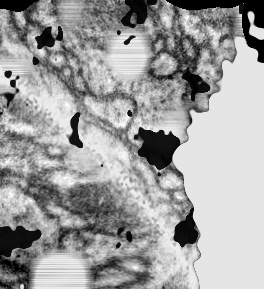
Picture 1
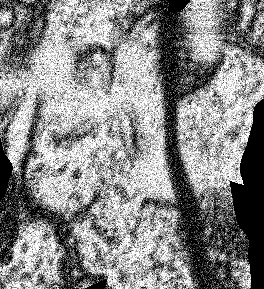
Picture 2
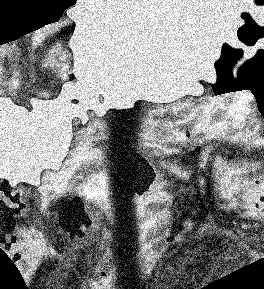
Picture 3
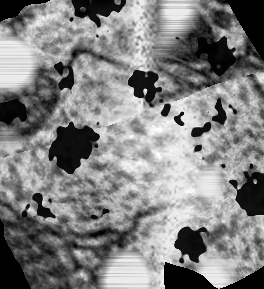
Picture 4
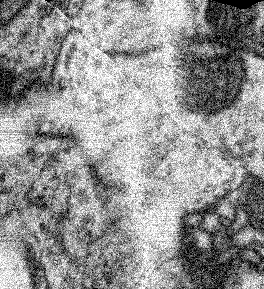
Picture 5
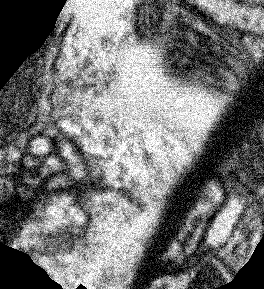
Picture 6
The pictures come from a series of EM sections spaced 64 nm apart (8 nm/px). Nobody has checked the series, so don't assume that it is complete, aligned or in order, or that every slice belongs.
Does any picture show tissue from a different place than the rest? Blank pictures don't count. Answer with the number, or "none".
1

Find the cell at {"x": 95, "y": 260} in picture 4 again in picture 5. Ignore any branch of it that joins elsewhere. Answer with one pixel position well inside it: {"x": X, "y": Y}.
{"x": 225, "y": 210}

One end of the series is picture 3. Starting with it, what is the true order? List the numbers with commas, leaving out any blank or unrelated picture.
3, 2, 5, 6, 4

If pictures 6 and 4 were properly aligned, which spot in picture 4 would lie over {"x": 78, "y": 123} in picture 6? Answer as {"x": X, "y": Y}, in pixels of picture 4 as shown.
{"x": 68, "y": 218}

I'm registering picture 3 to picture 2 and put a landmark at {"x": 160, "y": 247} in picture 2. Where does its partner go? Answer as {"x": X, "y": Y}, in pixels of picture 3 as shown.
{"x": 168, "y": 128}

